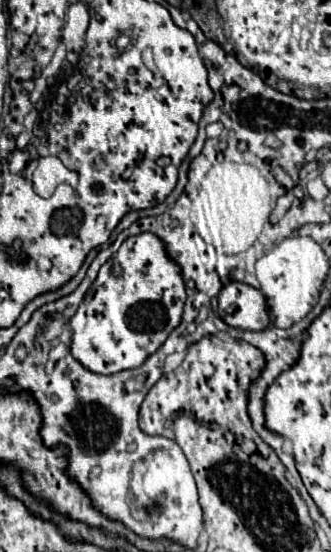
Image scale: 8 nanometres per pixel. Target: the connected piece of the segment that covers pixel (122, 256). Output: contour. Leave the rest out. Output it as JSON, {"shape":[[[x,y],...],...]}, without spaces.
{"shape":[[[149,231],[127,237],[119,247],[117,255],[111,257],[105,265],[101,265],[97,279],[93,281],[77,313],[69,321],[73,331],[71,353],[83,367],[101,375],[111,375],[123,369],[141,367],[143,361],[151,353],[155,353],[165,343],[167,335],[181,323],[185,299],[187,295],[185,295],[185,281],[181,277],[181,269],[167,255],[165,243],[155,233]]]}

